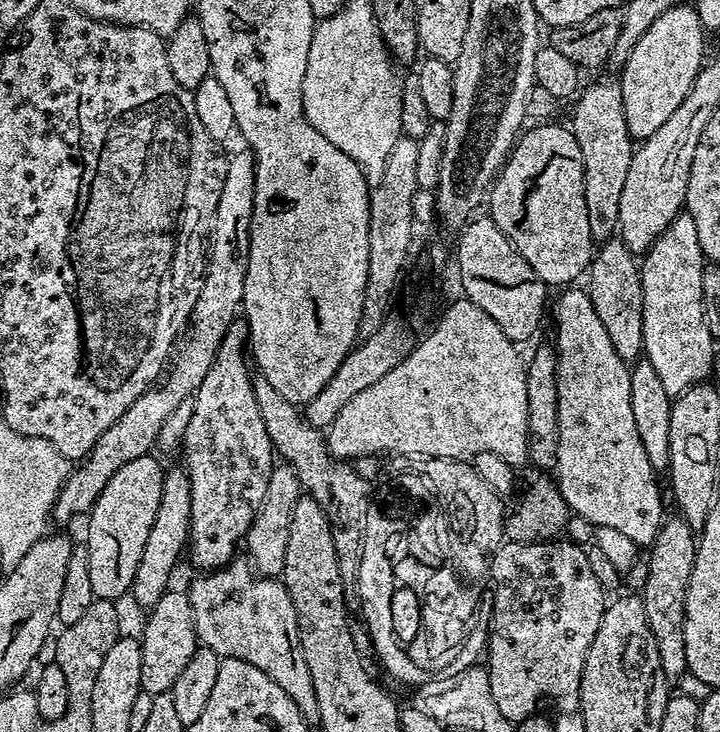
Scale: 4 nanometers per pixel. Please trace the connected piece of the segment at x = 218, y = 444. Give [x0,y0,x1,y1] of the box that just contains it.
[182,318,274,570]

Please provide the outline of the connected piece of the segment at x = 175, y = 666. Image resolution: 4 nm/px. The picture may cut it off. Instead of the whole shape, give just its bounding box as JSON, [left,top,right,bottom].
[139,590,198,696]

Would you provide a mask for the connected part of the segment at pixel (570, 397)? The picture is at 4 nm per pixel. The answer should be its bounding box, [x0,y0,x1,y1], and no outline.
[556,286,665,546]

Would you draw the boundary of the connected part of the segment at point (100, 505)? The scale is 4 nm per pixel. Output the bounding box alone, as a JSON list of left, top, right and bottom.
[86,454,166,602]

